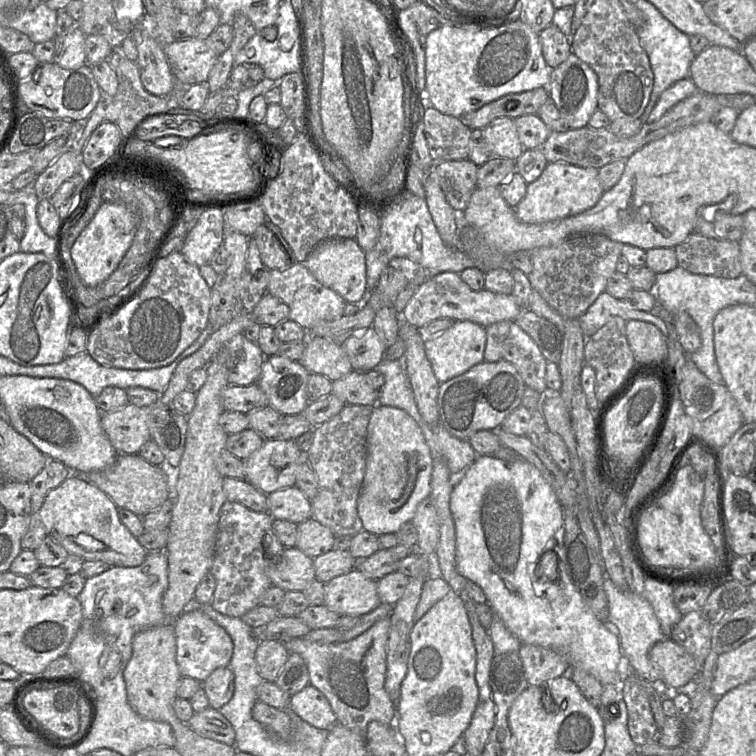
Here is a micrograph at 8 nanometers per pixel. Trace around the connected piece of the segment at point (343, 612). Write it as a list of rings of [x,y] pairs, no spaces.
[[[358,569],[337,576],[325,584],[324,604],[340,616],[363,616],[381,604],[377,580]]]

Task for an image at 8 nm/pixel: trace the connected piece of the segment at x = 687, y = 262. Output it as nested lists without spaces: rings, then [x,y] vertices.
[[[693,232],[675,248],[678,266],[693,274],[733,279],[742,275],[739,242],[722,241]]]

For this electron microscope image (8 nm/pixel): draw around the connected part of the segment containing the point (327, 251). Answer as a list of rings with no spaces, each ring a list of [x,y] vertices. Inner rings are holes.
[[[354,238],[325,239],[319,242],[301,263],[321,284],[338,293],[347,303],[362,305],[366,299],[366,252]]]

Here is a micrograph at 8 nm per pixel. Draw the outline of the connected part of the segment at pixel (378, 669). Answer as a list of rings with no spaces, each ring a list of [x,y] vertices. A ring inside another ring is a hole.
[[[385,617],[347,642],[320,644],[305,637],[282,641],[290,653],[297,653],[305,660],[310,684],[326,696],[337,722],[365,735],[365,739],[367,725],[371,721],[394,726],[396,720],[395,703],[384,687],[389,630],[390,618]]]

